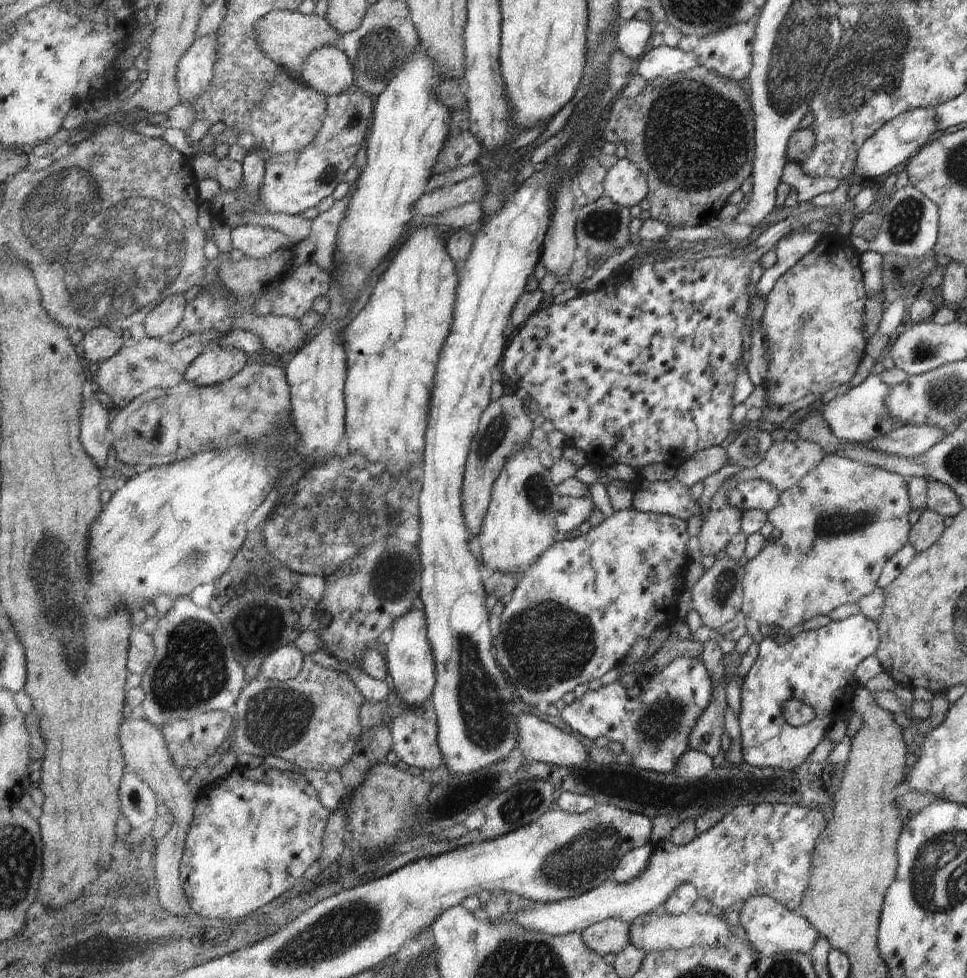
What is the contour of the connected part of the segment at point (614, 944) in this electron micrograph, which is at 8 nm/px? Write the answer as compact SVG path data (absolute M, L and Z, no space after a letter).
M611 918L584 931L586 944L598 954L606 956L615 952L617 955L631 943L632 923L619 918Z

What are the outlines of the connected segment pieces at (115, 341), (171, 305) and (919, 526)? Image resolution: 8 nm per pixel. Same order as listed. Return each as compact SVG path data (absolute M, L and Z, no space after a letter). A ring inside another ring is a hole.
M103 326L87 333L80 347L81 350L86 350L84 354L90 360L101 364L114 358L124 348L126 339L112 327Z
M170 296L154 309L146 320L146 331L150 337L170 336L185 319L188 303L184 296Z
M926 508L922 510L918 521L914 525L911 525L908 544L910 544L916 552L924 552L938 542L944 529L943 516L934 512L934 510Z

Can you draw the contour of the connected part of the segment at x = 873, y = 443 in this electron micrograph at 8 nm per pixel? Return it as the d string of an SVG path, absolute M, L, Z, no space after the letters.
M922 424L922 426L901 425L880 438L874 438L874 440L862 442L862 444L870 450L878 450L878 452L884 452L890 456L916 458L940 442L948 432L948 429L945 431L938 426L929 424Z

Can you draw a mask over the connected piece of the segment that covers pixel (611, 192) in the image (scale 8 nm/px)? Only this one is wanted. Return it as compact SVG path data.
M628 158L619 159L609 170L606 192L616 204L634 208L648 199L650 189L650 182L645 172Z

